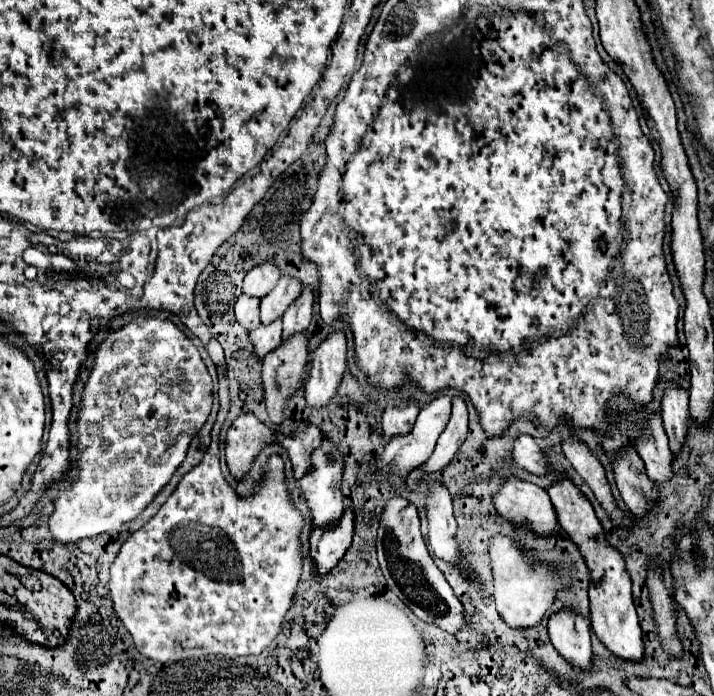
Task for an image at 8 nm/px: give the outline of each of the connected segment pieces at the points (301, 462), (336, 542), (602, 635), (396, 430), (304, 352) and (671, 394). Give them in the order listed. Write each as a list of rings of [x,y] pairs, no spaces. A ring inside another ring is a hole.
[[[306,424],[294,436],[290,436],[290,438],[284,436],[278,442],[284,446],[284,450],[290,456],[290,462],[292,462],[292,468],[294,468],[294,478],[300,480],[312,468],[310,456],[320,446],[322,432],[316,426]]]
[[[346,510],[334,528],[312,530],[312,534],[310,534],[310,558],[314,562],[318,576],[328,574],[342,560],[342,556],[350,548],[352,534],[354,534],[352,510]]]
[[[562,478],[558,484],[548,488],[550,500],[558,512],[560,526],[568,532],[570,540],[582,552],[588,570],[590,570],[590,622],[598,636],[598,640],[610,648],[618,658],[624,660],[640,660],[644,646],[642,646],[642,632],[638,624],[638,616],[632,602],[632,582],[624,566],[624,556],[610,546],[604,536],[604,528],[594,514],[592,504],[586,496],[568,480]]]
[[[400,402],[398,406],[386,408],[382,416],[382,432],[384,440],[392,440],[394,436],[406,436],[412,430],[412,424],[416,422],[418,406],[416,402]]]
[[[294,336],[288,342],[282,342],[272,356],[266,356],[262,362],[262,388],[264,388],[264,402],[268,416],[272,424],[282,424],[284,422],[284,408],[286,400],[304,384],[306,380],[306,364],[308,364],[308,342],[306,336]]]
[[[670,386],[662,398],[662,422],[666,436],[670,440],[672,454],[682,450],[686,430],[688,430],[688,392]]]

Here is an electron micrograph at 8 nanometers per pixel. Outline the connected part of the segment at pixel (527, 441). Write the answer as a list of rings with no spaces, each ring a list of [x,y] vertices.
[[[528,434],[514,440],[514,462],[536,476],[544,476],[550,470],[546,452]]]

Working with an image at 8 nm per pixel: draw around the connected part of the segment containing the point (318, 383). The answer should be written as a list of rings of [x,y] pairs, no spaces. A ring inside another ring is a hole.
[[[342,332],[330,334],[314,352],[310,378],[304,384],[310,408],[324,408],[332,402],[346,370],[346,338]]]

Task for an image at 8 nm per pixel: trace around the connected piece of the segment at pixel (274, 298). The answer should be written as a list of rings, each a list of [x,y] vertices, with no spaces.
[[[280,278],[276,288],[260,300],[260,320],[262,324],[272,324],[282,318],[286,308],[300,296],[302,288],[292,278]]]

